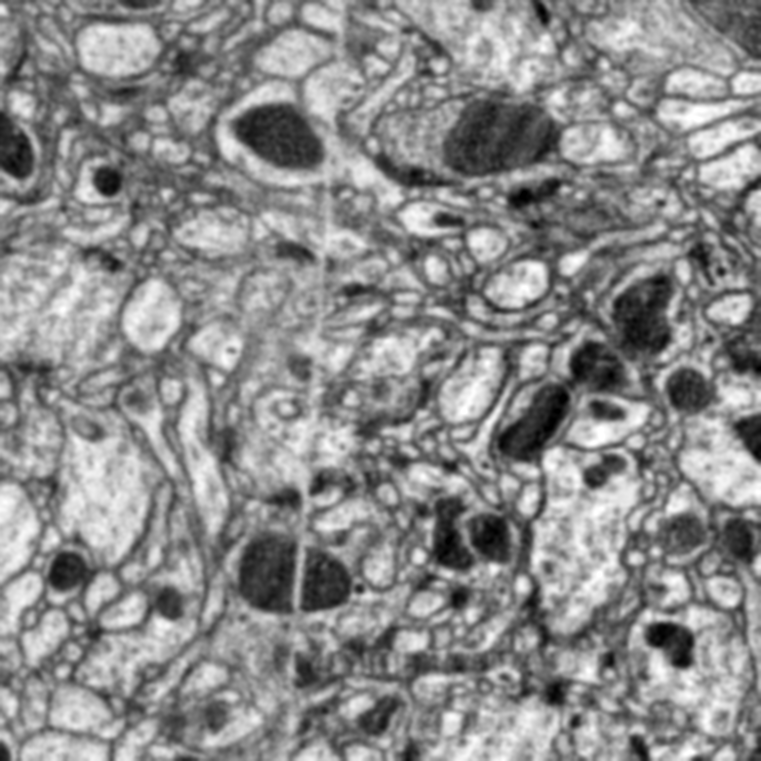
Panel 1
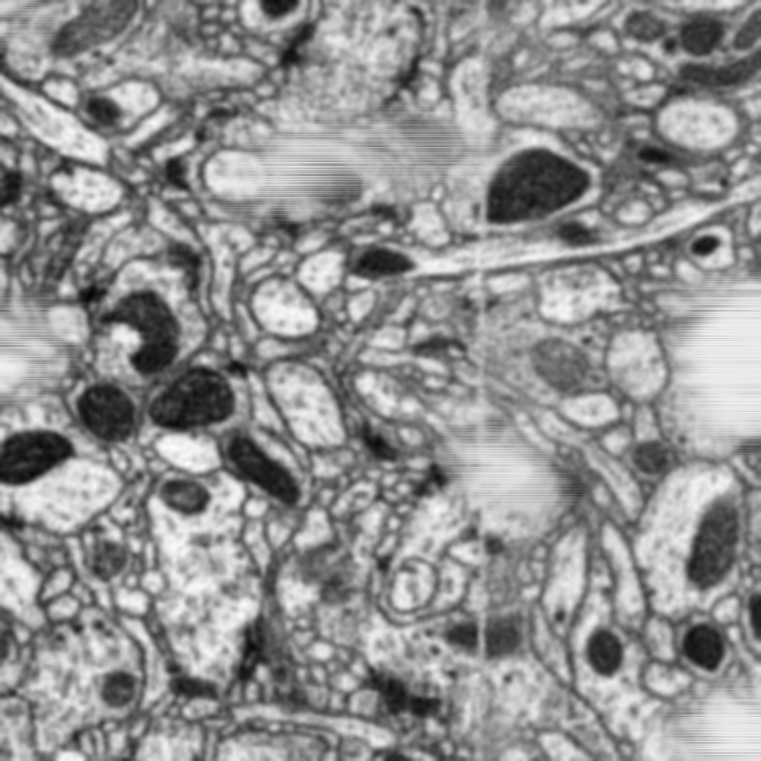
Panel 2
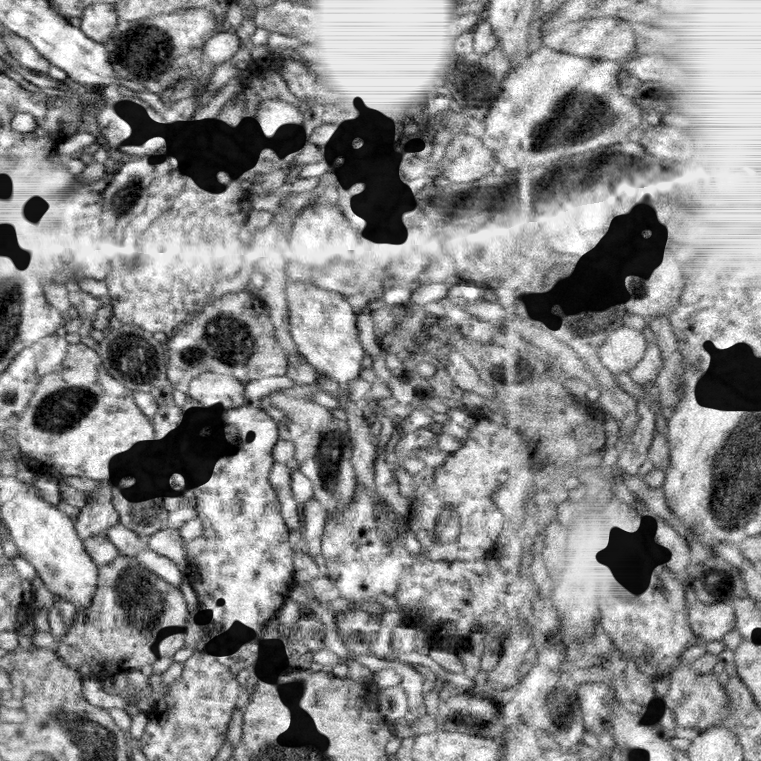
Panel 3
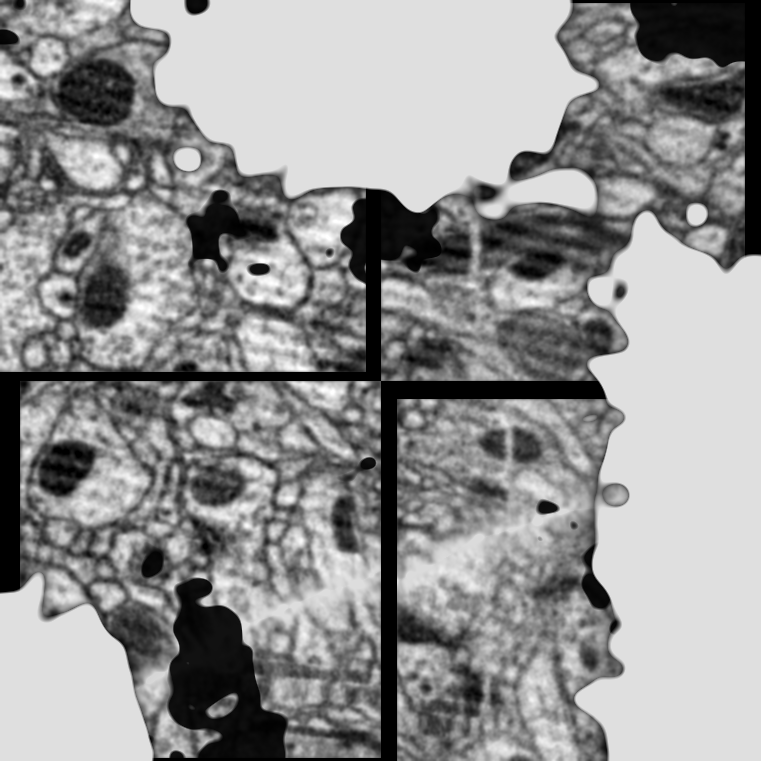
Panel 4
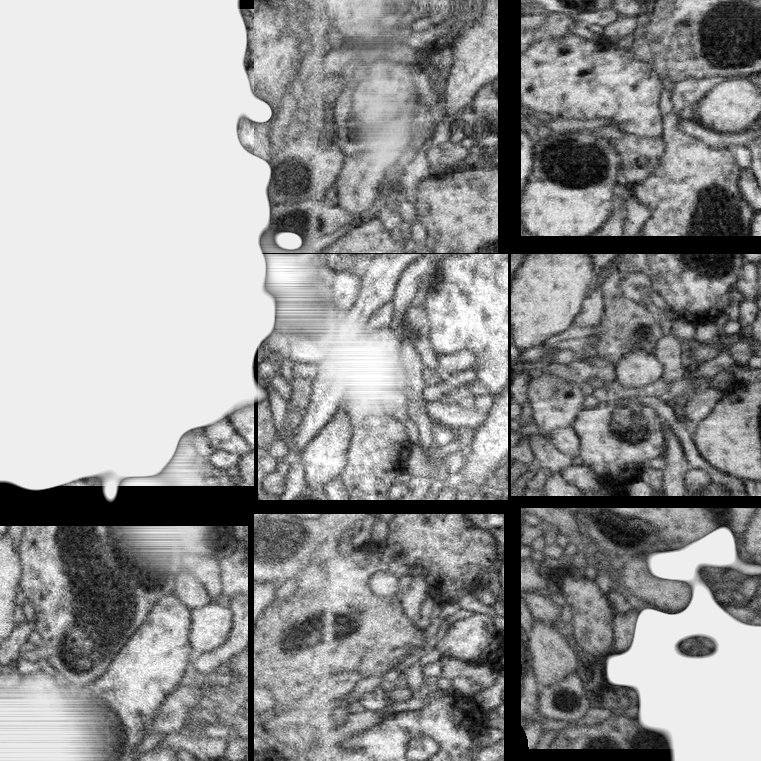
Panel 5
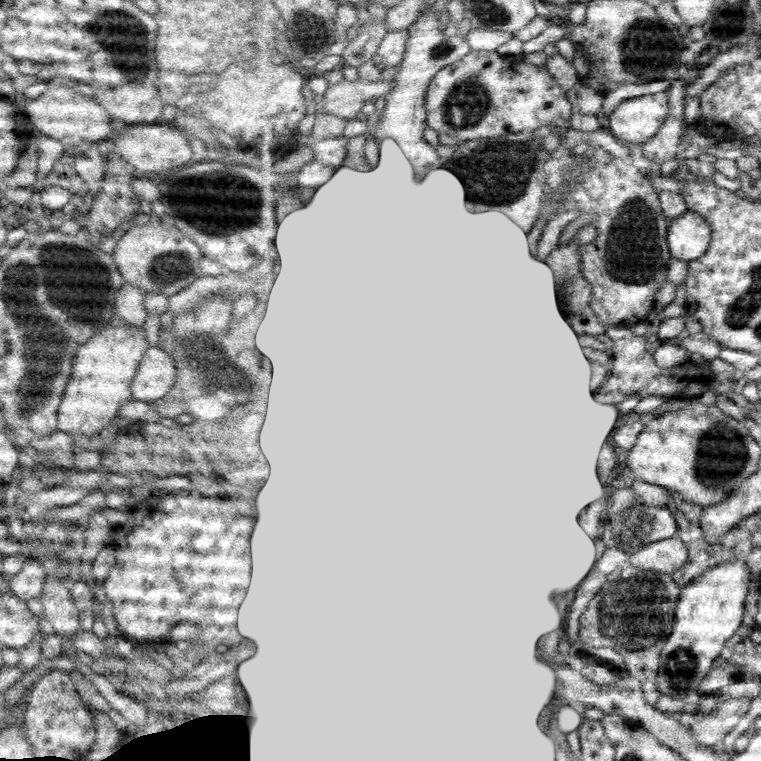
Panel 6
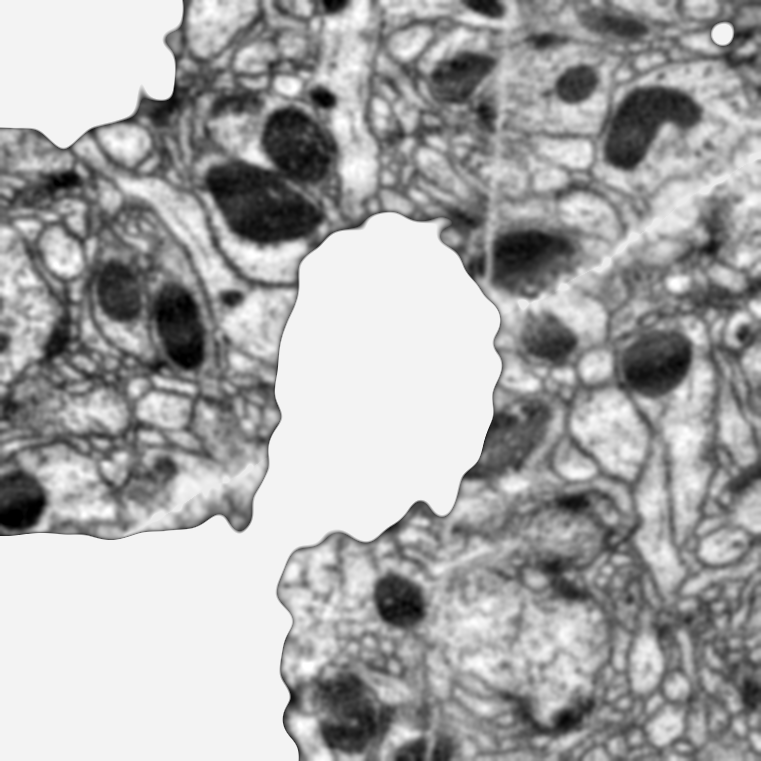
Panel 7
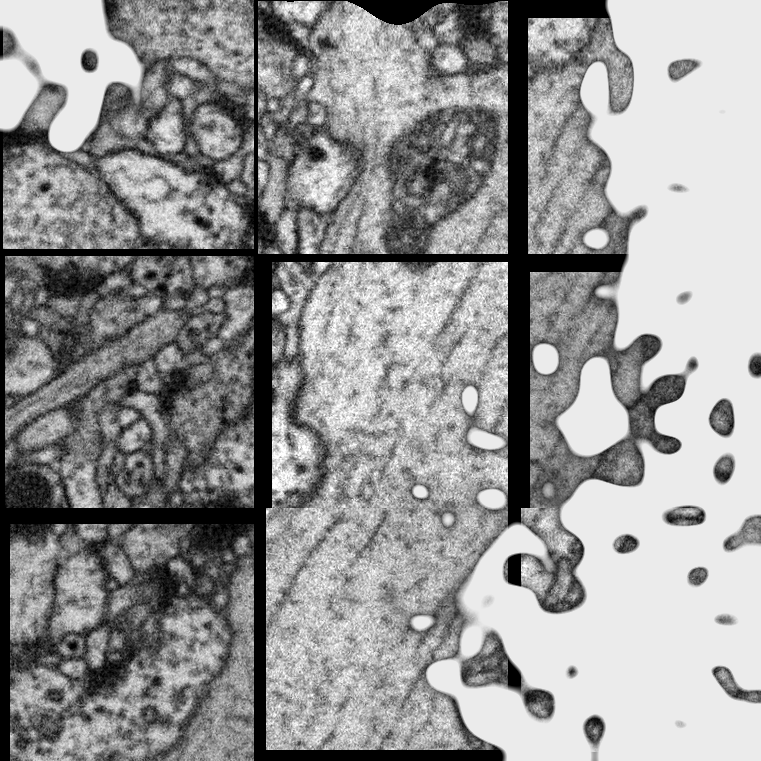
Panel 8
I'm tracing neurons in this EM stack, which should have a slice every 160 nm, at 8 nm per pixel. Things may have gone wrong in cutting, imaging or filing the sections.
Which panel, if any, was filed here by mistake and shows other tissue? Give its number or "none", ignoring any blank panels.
8

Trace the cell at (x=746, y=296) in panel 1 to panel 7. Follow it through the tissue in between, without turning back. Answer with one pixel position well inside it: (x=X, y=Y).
(x=62, y=255)

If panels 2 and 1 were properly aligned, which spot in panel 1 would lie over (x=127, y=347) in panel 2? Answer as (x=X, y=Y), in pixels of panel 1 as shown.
(x=673, y=323)

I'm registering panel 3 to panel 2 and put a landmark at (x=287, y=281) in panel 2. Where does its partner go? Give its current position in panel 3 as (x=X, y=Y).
(x=331, y=224)

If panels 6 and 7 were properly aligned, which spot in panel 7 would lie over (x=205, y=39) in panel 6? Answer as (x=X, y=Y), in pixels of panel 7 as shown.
(x=561, y=106)

